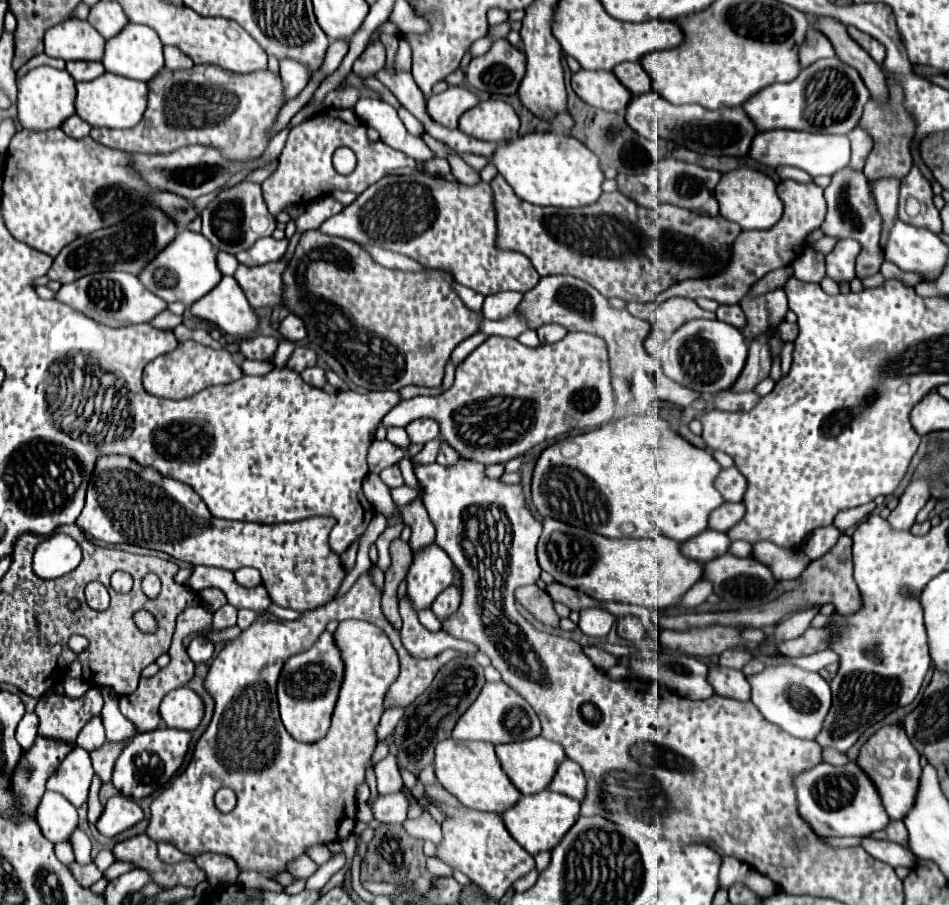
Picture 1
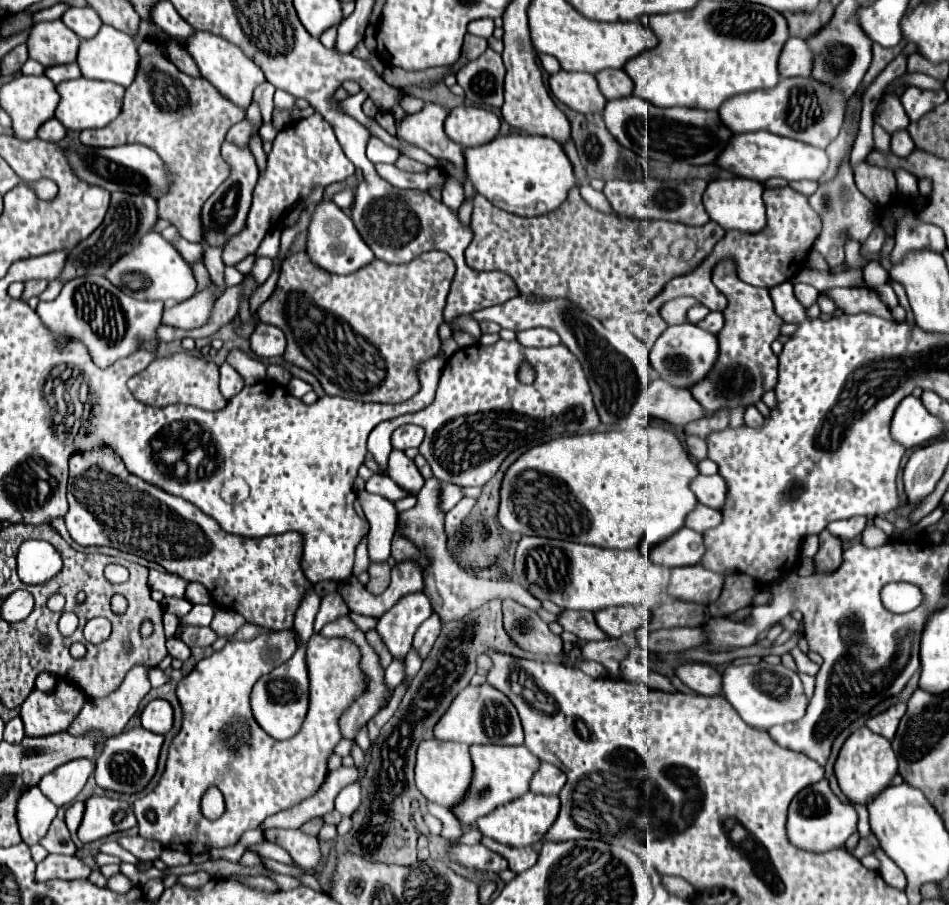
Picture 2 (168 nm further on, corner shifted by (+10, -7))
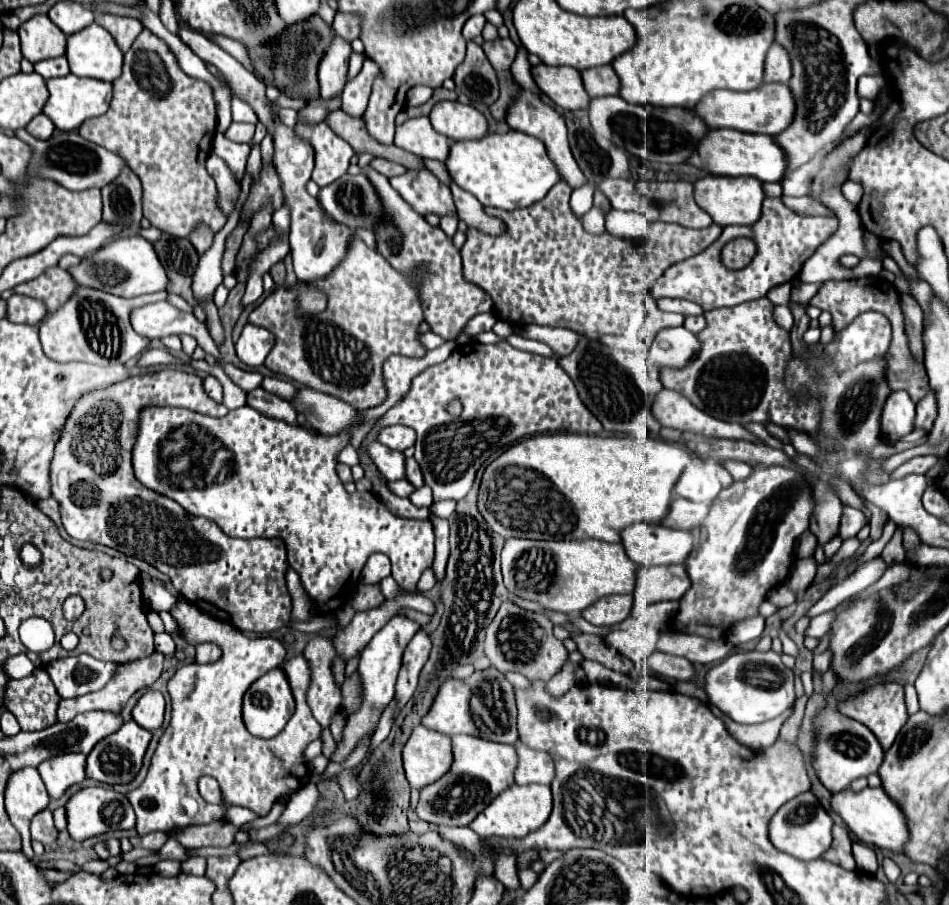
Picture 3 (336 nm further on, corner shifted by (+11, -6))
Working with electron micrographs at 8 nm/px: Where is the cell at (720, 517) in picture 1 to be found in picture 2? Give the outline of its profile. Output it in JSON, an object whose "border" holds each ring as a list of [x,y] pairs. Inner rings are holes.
{"border":[[[700,504],[694,512],[690,512],[690,518],[686,518],[686,526],[694,528],[700,534],[704,534],[704,530],[714,528],[718,524],[720,524],[720,512],[704,504]]]}

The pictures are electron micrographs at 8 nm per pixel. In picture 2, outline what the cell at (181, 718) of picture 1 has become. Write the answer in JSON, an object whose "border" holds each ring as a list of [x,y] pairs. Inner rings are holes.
{"border":[[[152,700],[140,714],[142,728],[154,734],[166,734],[172,728],[172,706],[166,700]]]}

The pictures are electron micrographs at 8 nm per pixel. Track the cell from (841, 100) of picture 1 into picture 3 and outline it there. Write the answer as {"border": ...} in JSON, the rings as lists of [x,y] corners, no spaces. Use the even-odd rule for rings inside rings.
{"border":[[[763,83],[759,89],[748,92],[718,89],[701,99],[701,103],[695,107],[697,115],[703,117],[711,129],[729,127],[745,133],[765,133],[773,137],[783,133],[793,123],[795,109],[793,93],[785,83]]]}

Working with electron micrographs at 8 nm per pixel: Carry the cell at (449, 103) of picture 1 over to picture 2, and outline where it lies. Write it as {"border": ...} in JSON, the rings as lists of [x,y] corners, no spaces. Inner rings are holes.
{"border":[[[426,104],[420,112],[410,114],[398,126],[398,138],[426,150],[430,156],[438,160],[454,162],[456,166],[464,166],[462,146],[450,140],[444,132],[444,120],[448,110],[438,104]]]}

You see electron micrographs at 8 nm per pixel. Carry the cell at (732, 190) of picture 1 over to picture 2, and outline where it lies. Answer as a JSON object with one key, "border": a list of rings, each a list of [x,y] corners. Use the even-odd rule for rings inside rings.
{"border":[[[726,178],[726,180],[712,180],[704,192],[704,208],[710,220],[724,226],[724,230],[746,230],[746,232],[760,232],[766,226],[766,212],[762,202],[764,184],[758,180],[746,178]]]}

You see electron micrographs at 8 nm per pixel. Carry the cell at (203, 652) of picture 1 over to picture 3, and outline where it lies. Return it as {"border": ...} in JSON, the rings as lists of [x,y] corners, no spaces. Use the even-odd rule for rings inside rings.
{"border":[[[157,633],[155,635],[155,647],[157,647],[157,651],[161,651],[165,655],[173,655],[175,653],[175,641],[167,633]]]}

